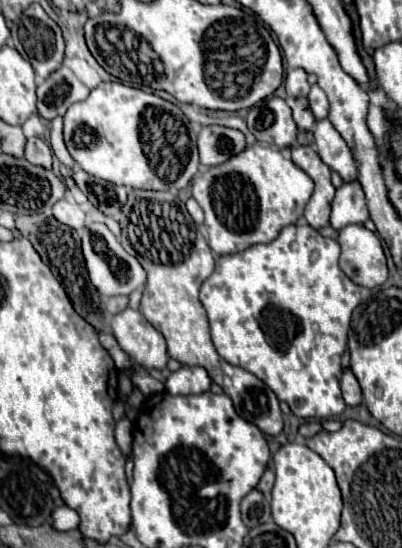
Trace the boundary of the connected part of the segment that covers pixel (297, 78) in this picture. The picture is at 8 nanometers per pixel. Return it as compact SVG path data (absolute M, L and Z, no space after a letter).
M287 69L285 91L289 97L307 97L307 93L309 93L307 73L303 69Z

